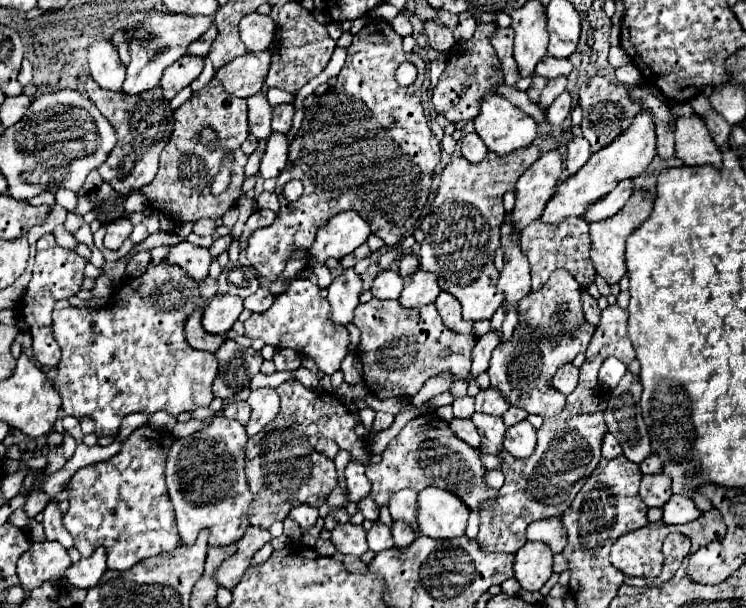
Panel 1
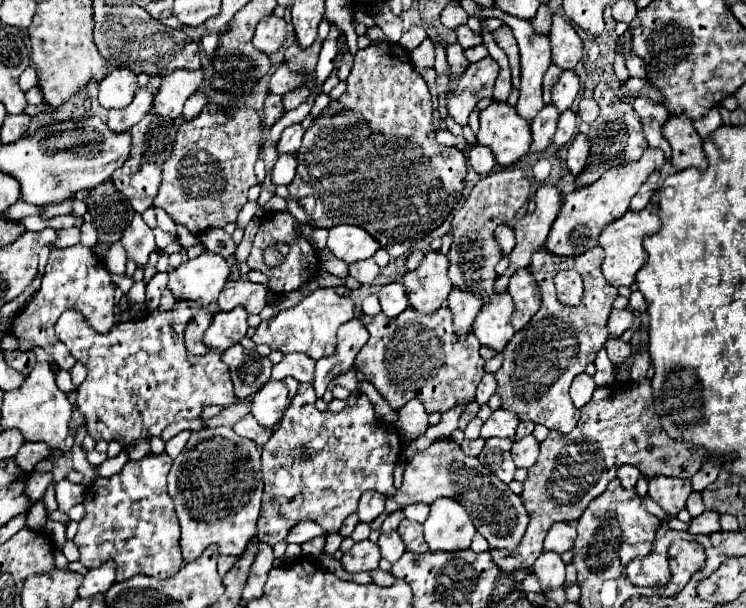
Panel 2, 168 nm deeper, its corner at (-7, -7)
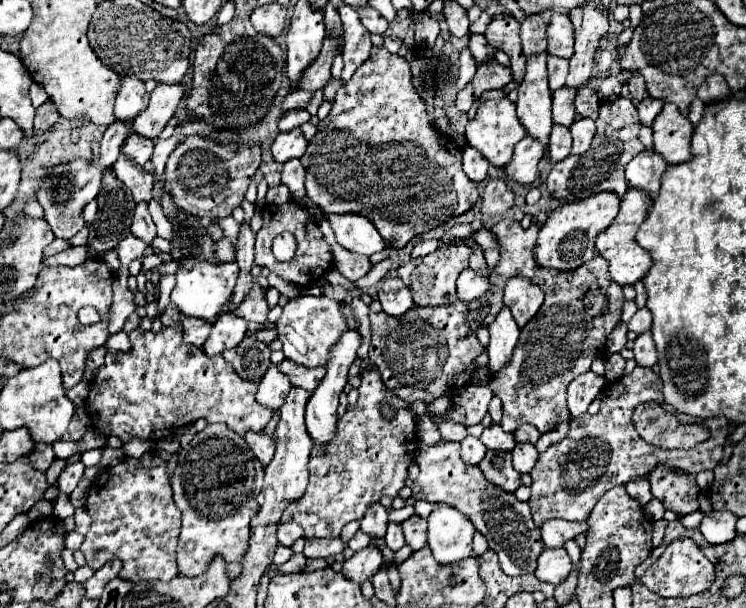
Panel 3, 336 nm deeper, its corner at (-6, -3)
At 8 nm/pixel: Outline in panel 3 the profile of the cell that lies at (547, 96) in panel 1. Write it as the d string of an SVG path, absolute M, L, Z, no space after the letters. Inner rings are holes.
M525 135L517 143L513 159L505 165L505 171L513 181L531 185L533 179L537 177L537 163L543 155L545 147L541 147L541 143L537 143L537 139L533 139L531 135Z

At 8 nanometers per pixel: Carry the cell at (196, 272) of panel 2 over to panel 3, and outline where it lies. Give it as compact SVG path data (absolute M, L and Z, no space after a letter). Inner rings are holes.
M235 261L231 263L197 263L191 269L179 269L175 273L175 287L171 291L171 301L185 317L199 317L205 321L215 321L215 317L223 311L223 305L229 301L235 281L239 275L239 267Z

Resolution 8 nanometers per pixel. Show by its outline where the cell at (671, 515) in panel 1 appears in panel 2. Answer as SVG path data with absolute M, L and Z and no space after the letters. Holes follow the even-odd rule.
M704 511L700 517L692 519L692 525L688 529L688 533L692 535L712 535L716 531L722 531L720 513L716 511Z

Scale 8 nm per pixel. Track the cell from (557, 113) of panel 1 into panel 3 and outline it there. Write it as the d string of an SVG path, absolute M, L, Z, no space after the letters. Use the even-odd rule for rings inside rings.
M557 123L553 125L553 131L549 135L547 153L549 153L553 163L565 159L571 153L571 131L569 131L569 127L561 127Z

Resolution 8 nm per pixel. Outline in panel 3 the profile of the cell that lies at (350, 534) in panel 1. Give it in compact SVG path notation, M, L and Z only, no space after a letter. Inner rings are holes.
M369 545L343 561L343 575L357 583L363 583L365 579L373 577L379 571L381 561L383 561L381 551L375 545Z

